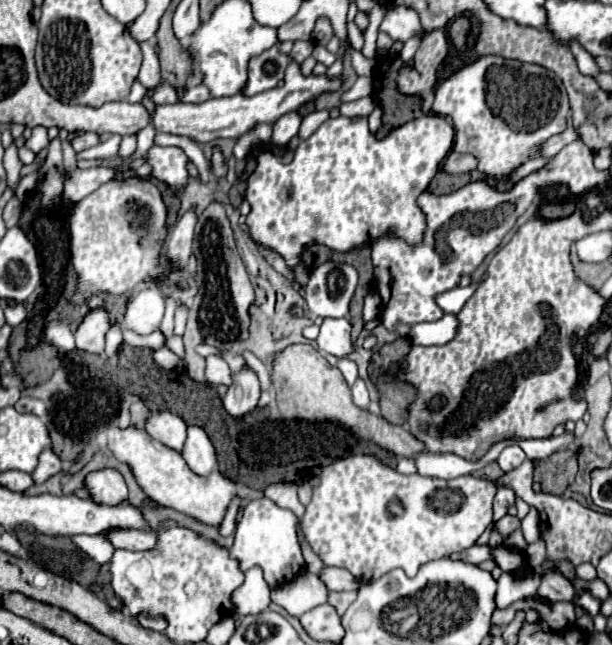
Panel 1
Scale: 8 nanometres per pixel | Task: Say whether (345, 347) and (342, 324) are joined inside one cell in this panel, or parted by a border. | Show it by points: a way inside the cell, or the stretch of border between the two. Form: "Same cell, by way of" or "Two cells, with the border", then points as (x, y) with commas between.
Same cell, by way of (338, 336)

